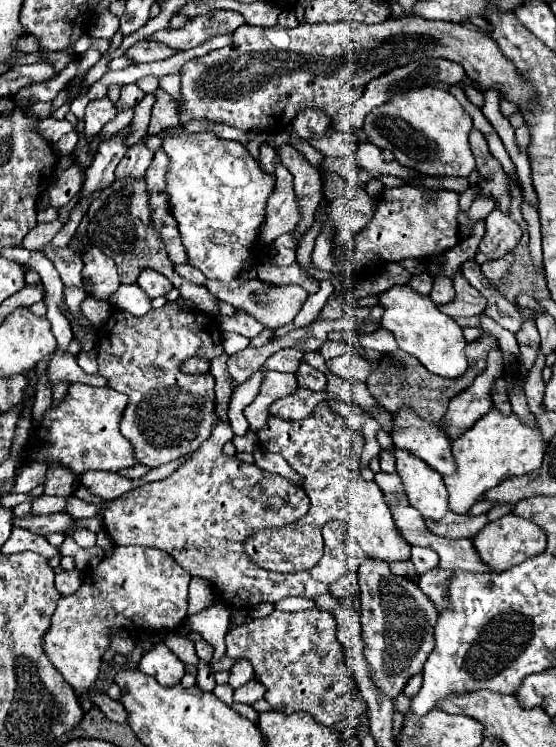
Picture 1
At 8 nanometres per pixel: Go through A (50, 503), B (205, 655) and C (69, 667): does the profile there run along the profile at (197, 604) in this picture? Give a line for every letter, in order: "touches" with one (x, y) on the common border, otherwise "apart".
A: apart
B: apart
C: touches (188, 596)

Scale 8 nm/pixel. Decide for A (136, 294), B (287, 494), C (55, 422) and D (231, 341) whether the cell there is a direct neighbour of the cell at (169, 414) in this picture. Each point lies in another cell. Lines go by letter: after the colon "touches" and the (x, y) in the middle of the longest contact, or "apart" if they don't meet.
A: touches (133, 313)
B: touches (208, 436)
C: touches (121, 419)
D: touches (222, 342)

